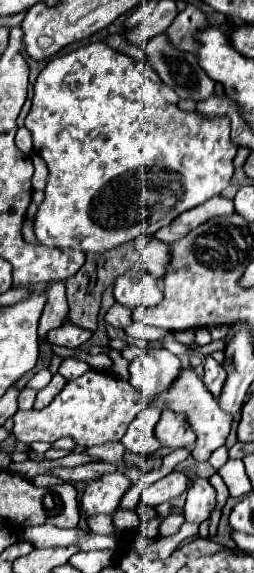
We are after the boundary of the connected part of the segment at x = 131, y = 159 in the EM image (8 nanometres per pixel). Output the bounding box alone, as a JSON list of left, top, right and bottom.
[25,42,237,254]

